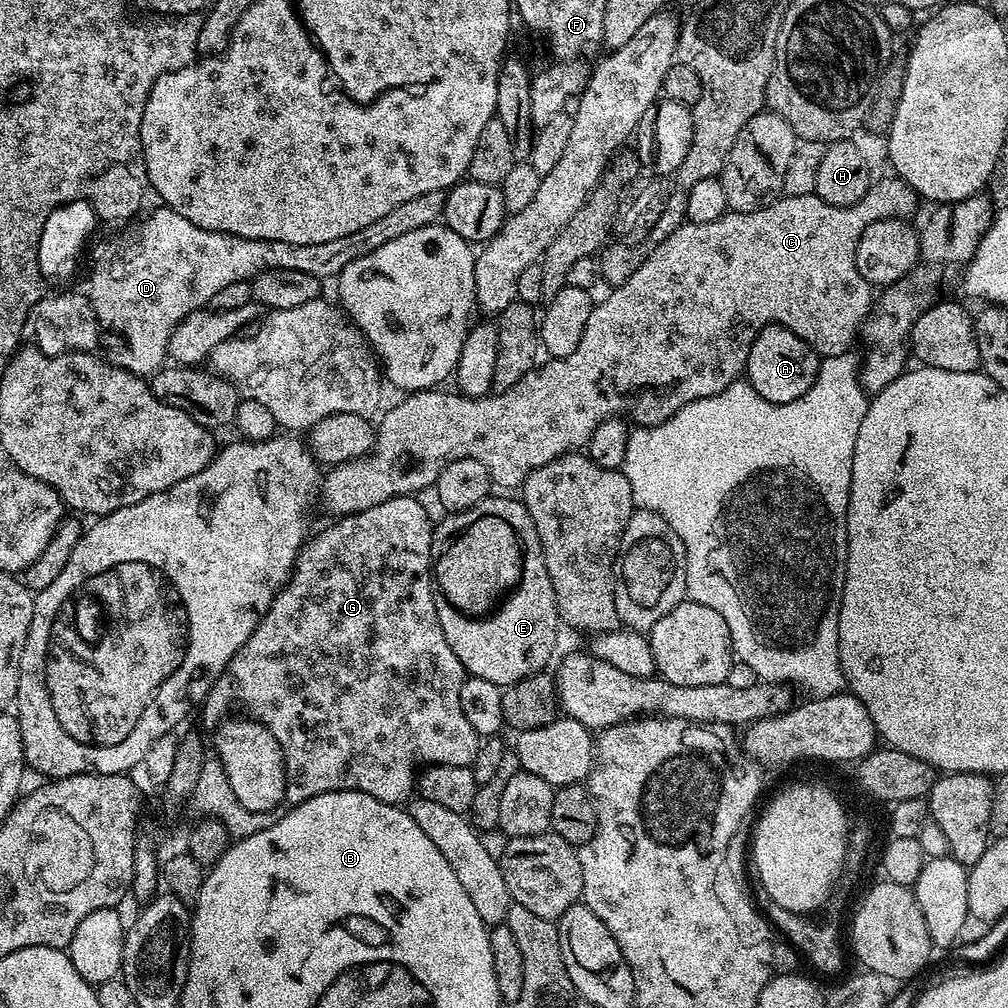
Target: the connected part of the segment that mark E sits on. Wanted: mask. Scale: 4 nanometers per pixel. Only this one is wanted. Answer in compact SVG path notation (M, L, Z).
M489 494L484 497L486 508L508 516L510 524L514 524L520 530L520 536L528 552L524 588L534 588L528 594L524 592L524 596L530 598L522 598L522 572L520 572L512 584L508 584L502 592L496 594L502 614L498 614L492 622L468 626L466 620L462 620L456 612L452 612L452 608L446 606L446 602L434 600L434 606L438 610L438 622L442 626L442 634L446 642L450 642L450 650L458 654L458 662L462 662L465 673L468 676L486 678L486 682L507 686L519 682L525 676L543 673L548 668L547 664L553 663L552 655L556 652L556 627L561 627L562 621L560 613L556 611L554 586L546 570L538 530L526 510L523 499L516 497L515 500L512 497L515 495L512 494L496 495L500 496Z

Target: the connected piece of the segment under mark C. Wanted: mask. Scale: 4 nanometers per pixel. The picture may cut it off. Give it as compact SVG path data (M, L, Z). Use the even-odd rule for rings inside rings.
M891 178L892 180L880 180L868 185L868 193L863 196L856 204L851 204L845 208L830 206L822 202L815 194L810 196L785 196L775 200L770 206L759 208L753 212L734 212L727 211L719 216L714 222L702 222L694 224L685 222L678 226L678 230L667 233L663 237L664 241L657 246L653 252L649 251L644 257L642 266L626 278L626 282L615 285L612 292L604 301L597 303L592 309L590 318L586 318L586 330L582 330L582 342L574 350L574 354L557 356L549 359L549 364L541 363L539 367L531 372L527 372L514 386L510 386L505 392L492 392L486 396L462 396L459 391L440 392L439 387L427 389L423 392L409 392L400 400L384 417L380 424L375 425L376 445L372 451L367 452L365 456L355 456L353 460L346 460L341 464L331 465L322 476L322 504L330 511L336 512L337 517L351 516L354 512L370 510L370 506L378 506L378 502L386 502L392 496L410 496L421 492L424 488L433 487L440 471L450 463L451 460L460 460L462 458L474 458L486 466L492 483L500 490L516 490L523 485L529 472L533 472L538 466L546 466L546 462L552 462L565 456L566 453L573 450L580 450L588 443L588 439L598 430L598 426L603 420L610 420L616 417L630 417L631 423L636 426L651 426L661 424L670 419L682 406L686 406L695 400L710 398L726 386L730 386L734 381L741 379L742 373L748 367L750 358L750 346L754 346L754 338L766 327L767 324L780 324L783 328L789 328L802 342L806 342L814 349L816 355L823 358L826 356L837 356L843 352L849 351L853 347L852 343L857 343L858 329L863 325L868 313L874 307L874 288L867 284L856 275L856 247L858 238L862 238L862 230L870 226L870 222L879 220L903 220L912 218L916 212L916 203L918 197L916 192L905 180Z

